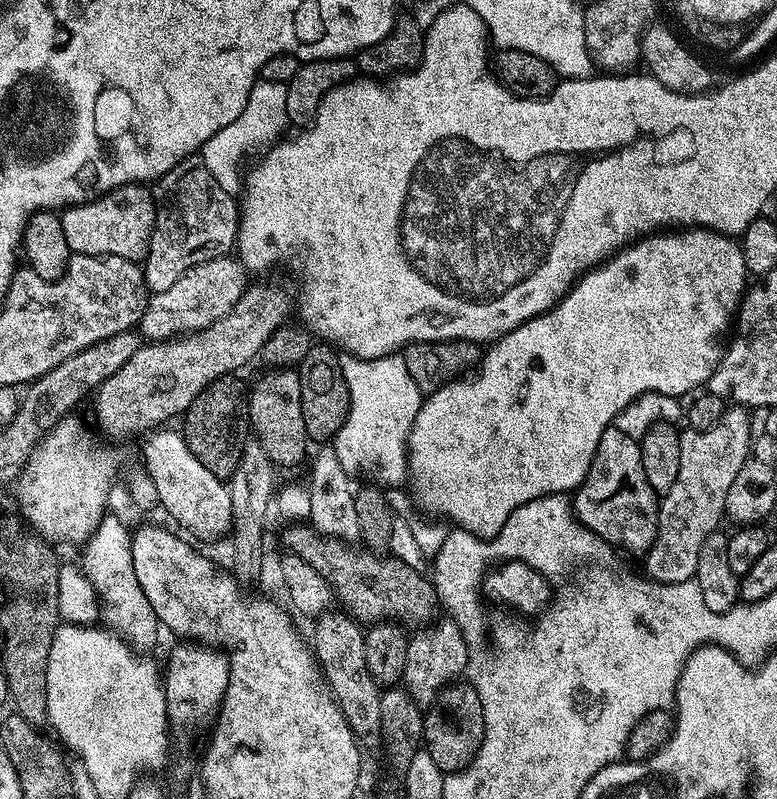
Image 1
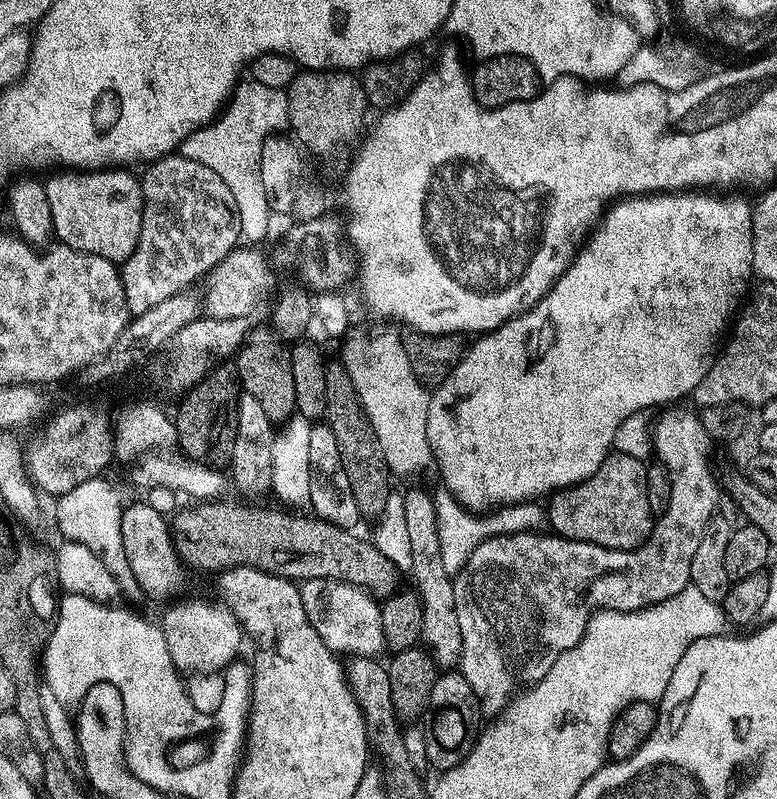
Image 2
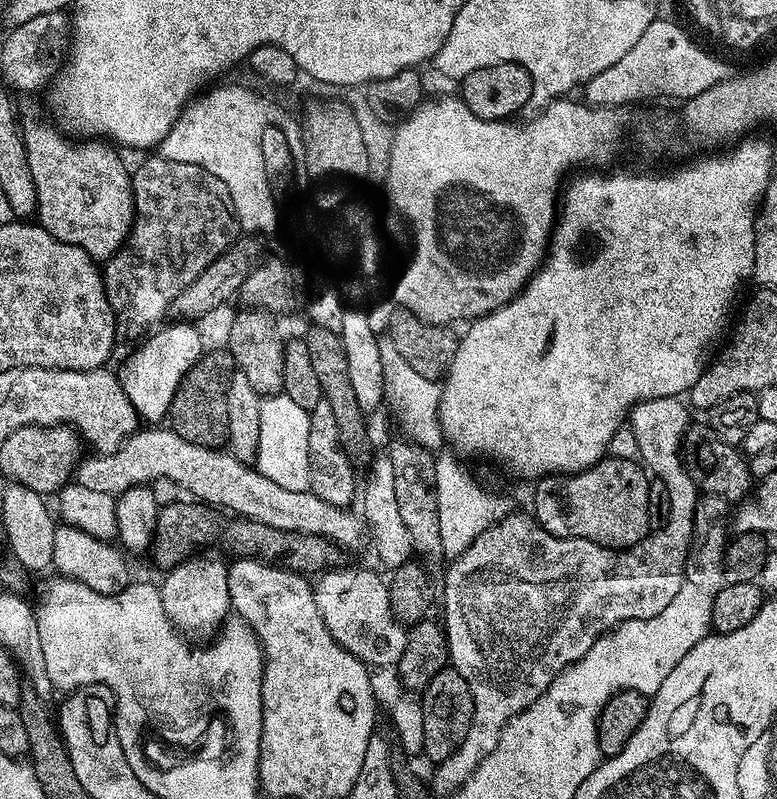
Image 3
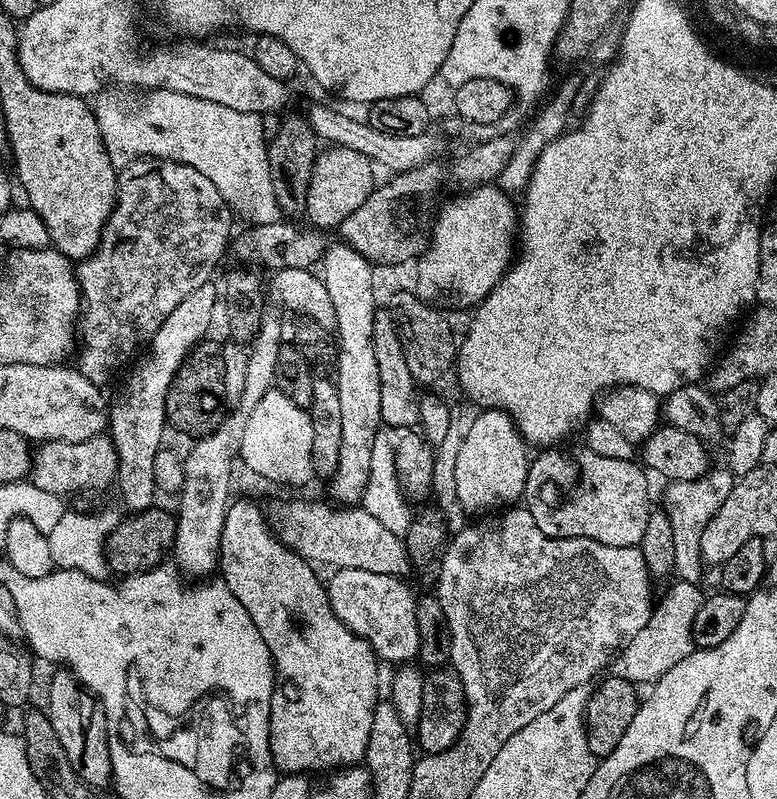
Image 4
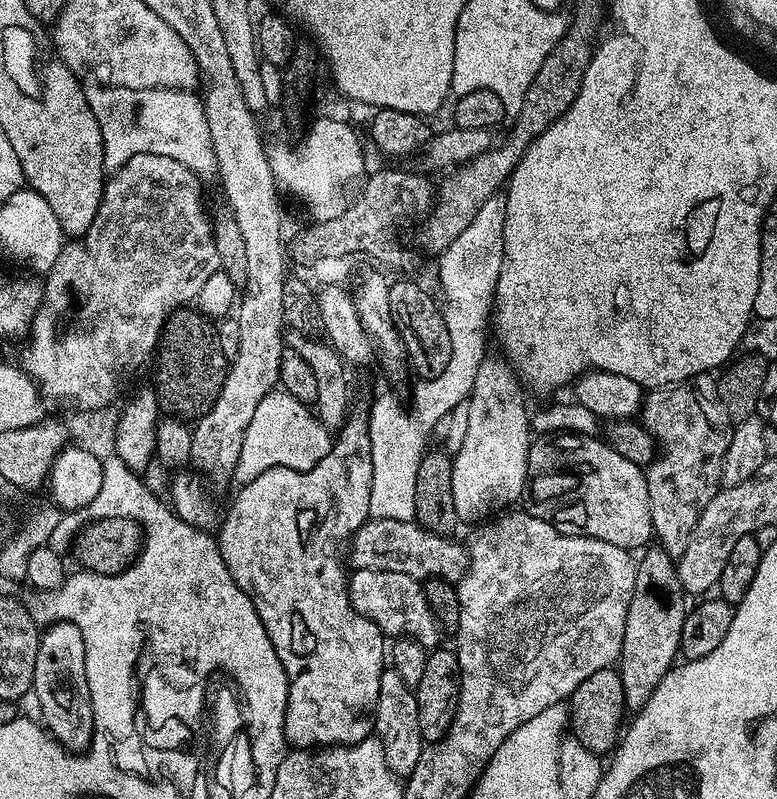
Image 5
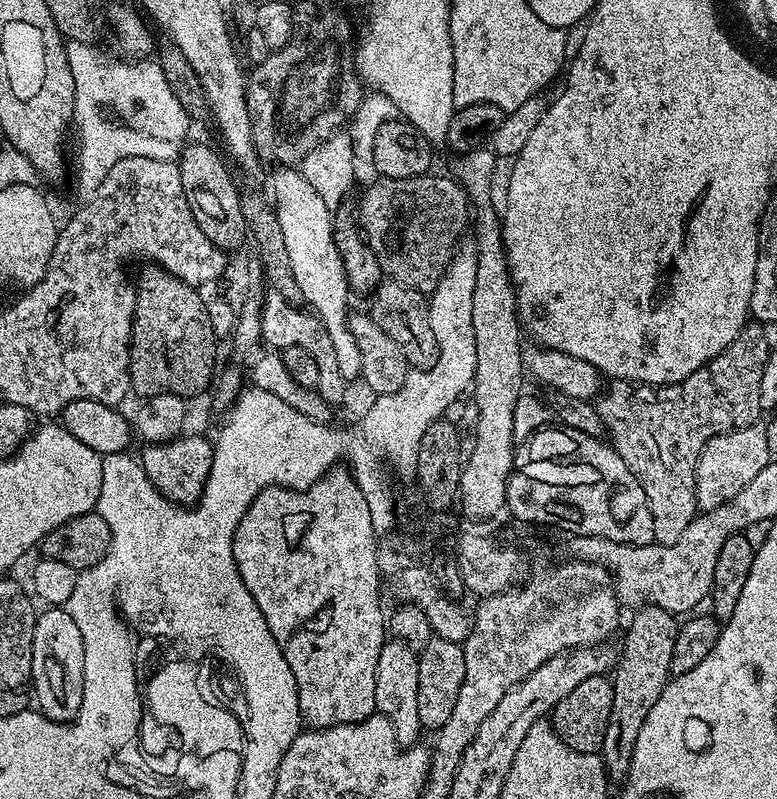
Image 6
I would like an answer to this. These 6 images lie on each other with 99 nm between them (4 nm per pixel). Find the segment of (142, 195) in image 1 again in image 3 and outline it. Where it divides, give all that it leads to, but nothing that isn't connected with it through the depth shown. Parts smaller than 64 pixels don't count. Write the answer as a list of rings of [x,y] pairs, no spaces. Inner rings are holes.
[[[36,116],[22,124],[30,178],[34,178],[38,223],[54,238],[86,250],[86,254],[90,254],[97,262],[107,262],[127,240],[132,229],[132,220],[136,217],[129,169],[124,169],[124,160],[111,143],[100,138],[69,138],[55,123],[52,124],[47,124]]]

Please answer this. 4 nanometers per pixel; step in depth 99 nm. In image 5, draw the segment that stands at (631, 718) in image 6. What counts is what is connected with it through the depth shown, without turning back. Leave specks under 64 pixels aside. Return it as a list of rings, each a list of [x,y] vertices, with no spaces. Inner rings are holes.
[[[652,547],[643,553],[644,557],[639,557],[636,566],[634,594],[630,610],[626,610],[626,634],[622,638],[618,661],[624,706],[628,710],[638,710],[646,706],[658,682],[662,682],[662,678],[674,667],[680,656],[682,622],[686,615],[686,593],[676,574],[674,557],[664,548]]]

